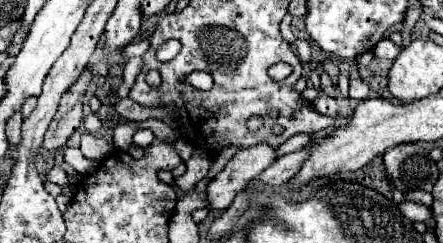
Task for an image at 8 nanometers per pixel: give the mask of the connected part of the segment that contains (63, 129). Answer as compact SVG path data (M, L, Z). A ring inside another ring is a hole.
M83 70L79 80L75 82L75 86L71 86L71 90L63 94L59 110L45 132L43 148L47 152L55 152L57 148L61 148L67 142L67 138L81 126L81 120L83 120L81 98L89 86L89 80L91 80L91 72Z

